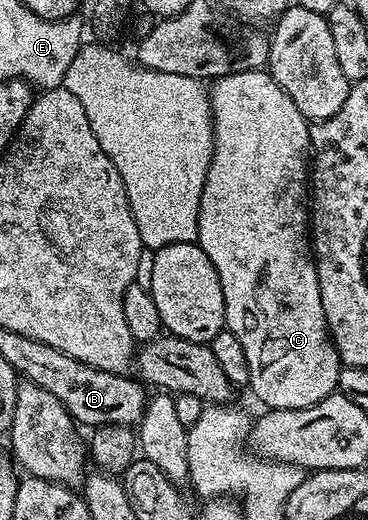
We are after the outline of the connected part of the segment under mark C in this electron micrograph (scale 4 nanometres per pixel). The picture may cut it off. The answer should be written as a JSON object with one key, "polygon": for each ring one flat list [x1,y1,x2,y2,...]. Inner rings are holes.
{"polygon":[[267,71,235,72,222,76,210,84,210,99,212,102,212,137,214,150,210,170,206,174,206,186,202,190,202,202,198,214,198,243,201,250,214,262,214,270,218,270,218,282,222,282,222,298,224,299,224,322,227,331,242,342,242,350,246,350,246,362,250,366,248,384,252,392,265,405,265,409,281,408,282,410,298,410,306,406,314,406,322,402,322,398,333,395,340,382,342,367,336,345,328,332,326,314,322,310,322,294,318,286,316,262,310,239,310,145,308,142,309,121,305,120,298,106,290,102,290,94,274,82]]}

